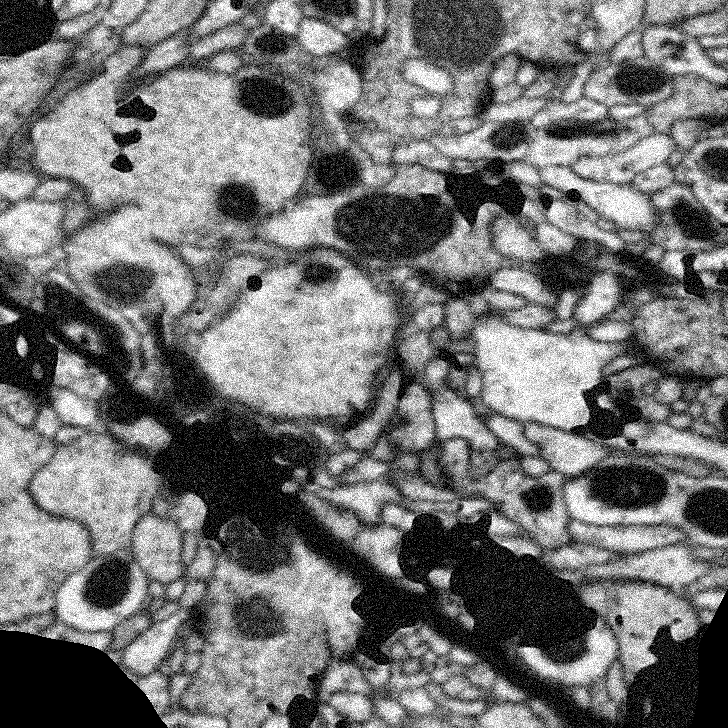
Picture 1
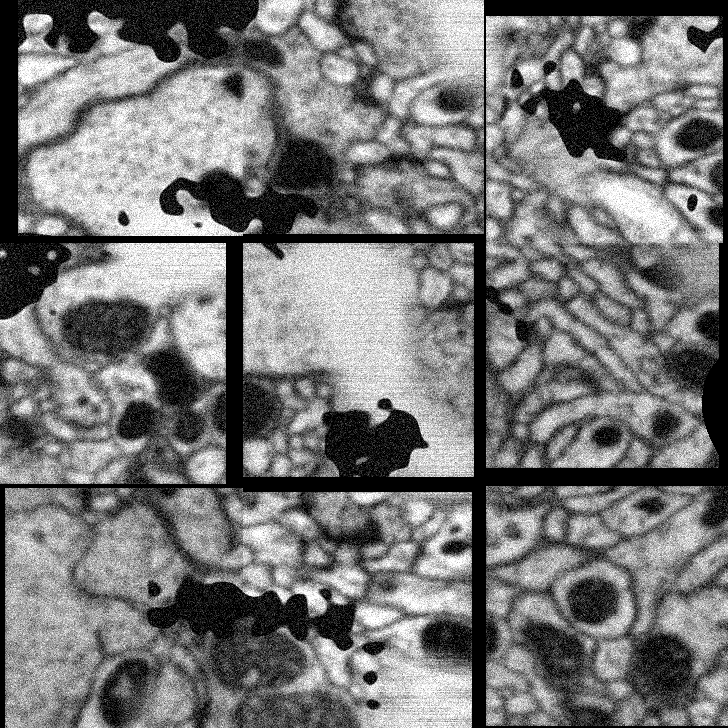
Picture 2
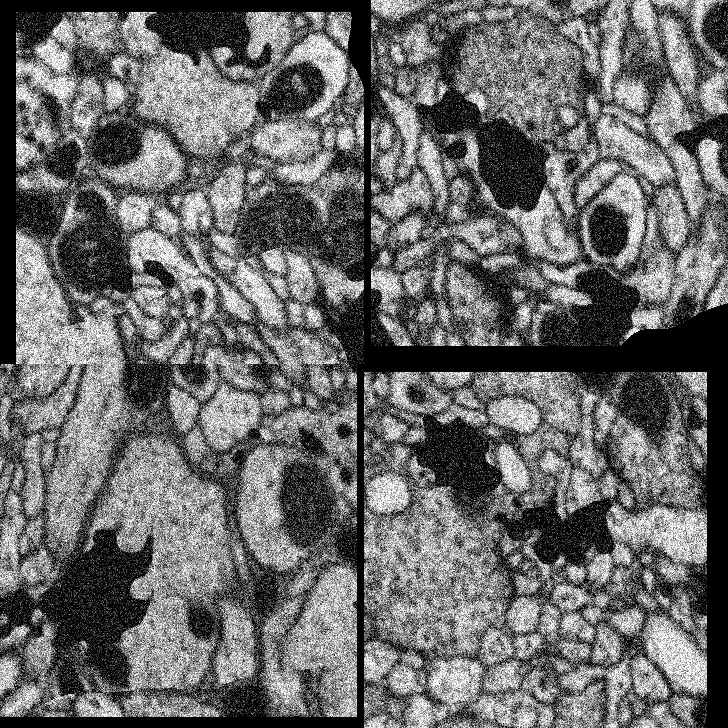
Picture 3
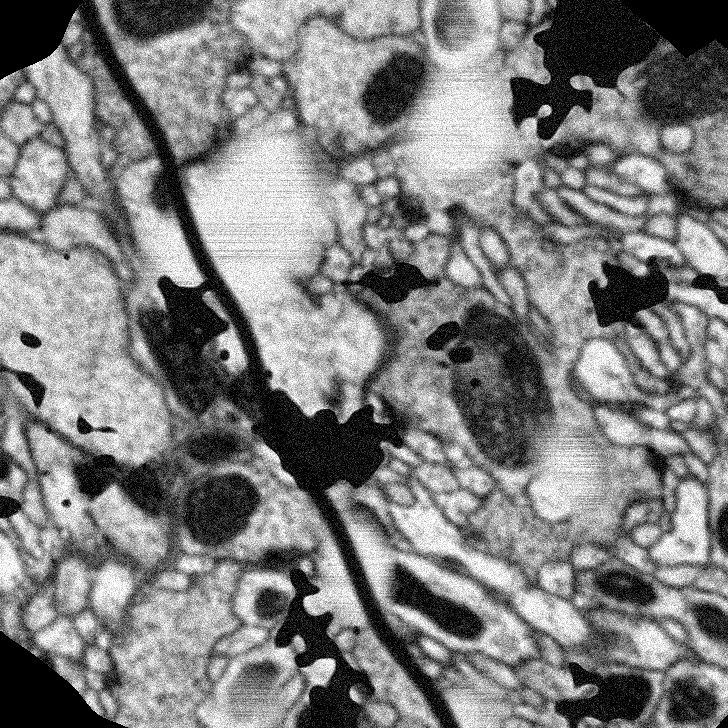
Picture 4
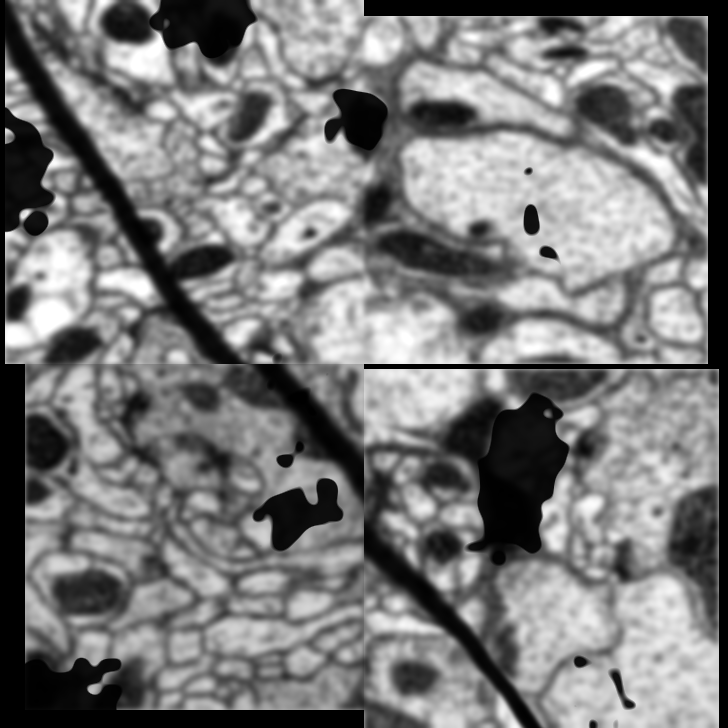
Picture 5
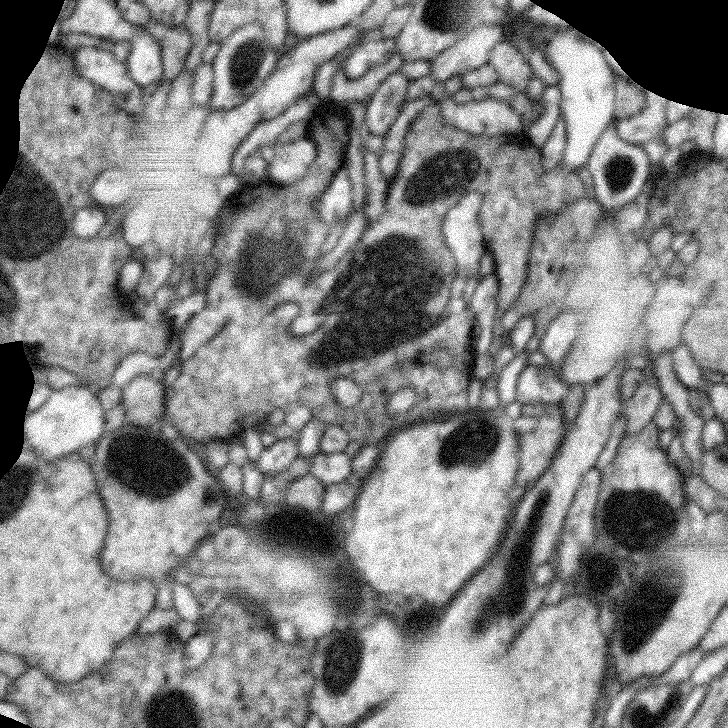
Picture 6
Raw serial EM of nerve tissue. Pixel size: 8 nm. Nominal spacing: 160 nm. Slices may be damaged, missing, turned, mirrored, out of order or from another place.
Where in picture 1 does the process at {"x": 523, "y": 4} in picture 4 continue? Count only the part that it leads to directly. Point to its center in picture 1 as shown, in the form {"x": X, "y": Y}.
{"x": 156, "y": 544}

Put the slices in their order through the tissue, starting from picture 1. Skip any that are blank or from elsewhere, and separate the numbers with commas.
1, 3, 2, 5, 4, 6

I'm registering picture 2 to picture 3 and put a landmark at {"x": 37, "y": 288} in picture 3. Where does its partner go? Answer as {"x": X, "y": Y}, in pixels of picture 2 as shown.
{"x": 263, "y": 356}

